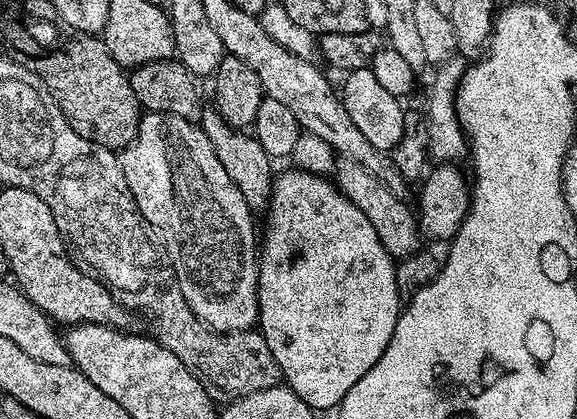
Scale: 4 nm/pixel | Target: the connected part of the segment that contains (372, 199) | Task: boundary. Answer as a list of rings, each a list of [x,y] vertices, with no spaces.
[[[341,161],[334,171],[334,181],[341,192],[365,214],[366,220],[370,220],[374,232],[378,232],[378,240],[382,240],[382,248],[386,248],[393,259],[409,258],[421,249],[422,235],[413,207],[408,207],[401,195],[390,192],[390,188],[386,188],[382,180],[366,172],[362,164]]]

